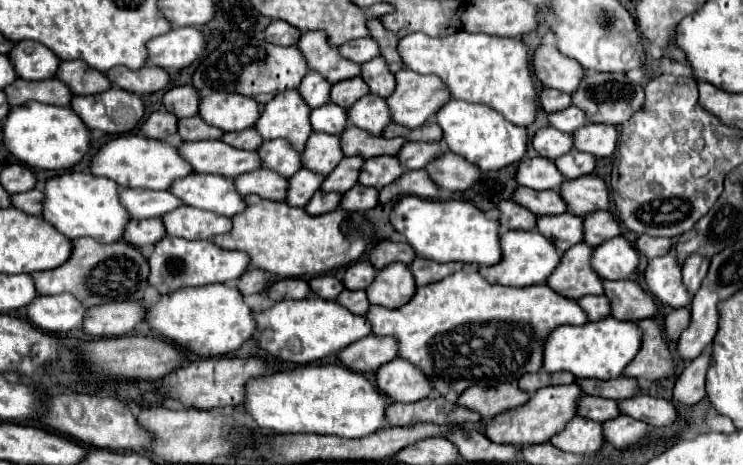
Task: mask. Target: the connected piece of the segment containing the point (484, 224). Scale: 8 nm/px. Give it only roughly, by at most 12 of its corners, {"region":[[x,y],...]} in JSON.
{"region":[[406,195],[390,221],[414,251],[500,263],[500,223],[468,201]]}

